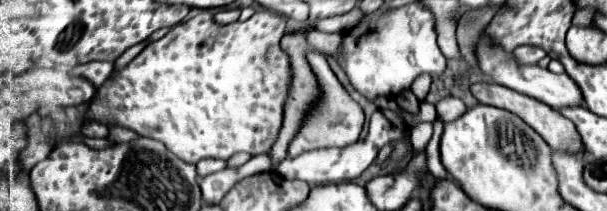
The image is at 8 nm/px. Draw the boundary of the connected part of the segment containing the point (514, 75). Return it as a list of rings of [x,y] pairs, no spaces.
[[[481,36],[479,42],[477,42],[477,58],[479,58],[479,66],[481,66],[481,72],[493,76],[493,80],[497,84],[503,84],[507,88],[513,88],[521,94],[527,94],[527,96],[533,96],[545,104],[549,104],[551,108],[555,110],[561,110],[565,106],[583,106],[585,104],[585,98],[579,90],[579,86],[575,84],[575,80],[571,80],[567,74],[553,74],[549,72],[547,68],[539,68],[537,64],[535,66],[523,66],[523,64],[515,64],[515,60],[511,58],[509,52],[503,52],[503,48],[491,44],[487,40],[487,36]]]

